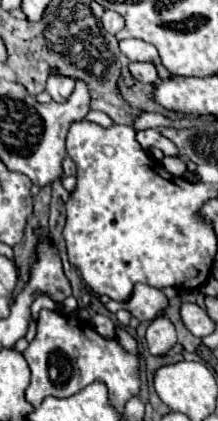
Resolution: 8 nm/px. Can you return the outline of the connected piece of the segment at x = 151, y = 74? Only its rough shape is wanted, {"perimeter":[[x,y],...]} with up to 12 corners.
{"perimeter":[[132,62],[130,72],[144,84],[156,84],[158,72],[152,64]]}

